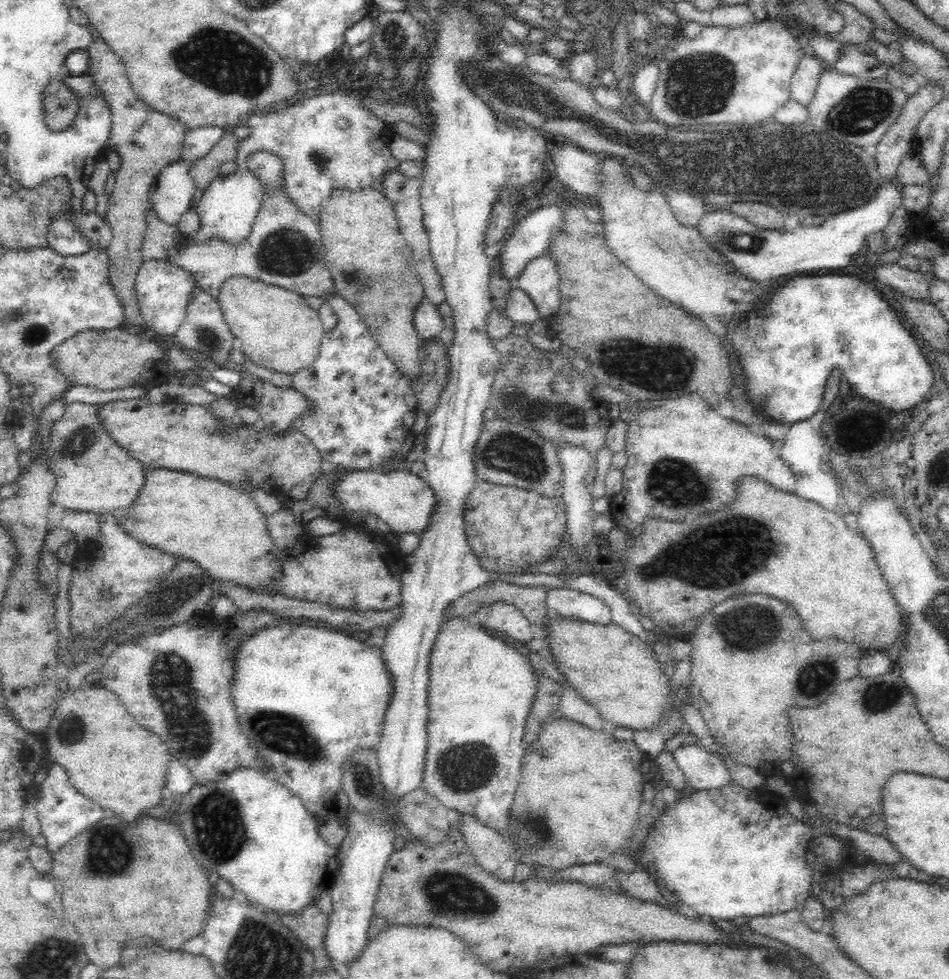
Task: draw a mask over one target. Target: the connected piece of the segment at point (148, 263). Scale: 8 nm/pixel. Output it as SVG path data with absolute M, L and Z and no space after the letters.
M145 257L135 278L138 304L140 305L143 322L150 326L151 335L174 334L184 322L187 306L192 291L198 287L195 278L184 269L162 260L150 260Z

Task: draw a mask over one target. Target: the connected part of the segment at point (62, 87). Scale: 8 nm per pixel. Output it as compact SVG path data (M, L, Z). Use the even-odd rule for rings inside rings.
M58 79L51 80L43 92L43 115L48 128L68 128L79 112L79 96Z

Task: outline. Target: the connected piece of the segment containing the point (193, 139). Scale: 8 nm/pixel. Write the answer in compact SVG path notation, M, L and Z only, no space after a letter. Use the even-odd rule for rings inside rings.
M205 126L189 130L185 134L184 150L178 161L182 160L190 163L208 155L224 133L225 129L223 127L216 126Z

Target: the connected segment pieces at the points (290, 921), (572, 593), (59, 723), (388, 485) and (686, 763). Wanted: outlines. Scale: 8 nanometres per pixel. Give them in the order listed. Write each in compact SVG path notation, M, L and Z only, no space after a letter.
M305 905L296 914L277 914L279 919L298 937L308 950L322 948L328 916L317 905Z
M572 588L547 591L546 604L551 614L598 625L612 623L611 608L599 598Z
M85 683L80 689L68 692L62 686L57 698L57 715L49 722L46 743L48 758L66 769L71 785L104 810L112 810L120 820L136 822L144 814L142 810L154 808L162 802L162 789L171 760L168 747L156 734L144 730L140 724L136 726L118 695L108 689Z
M344 469L341 478L331 488L334 497L338 499L338 505L342 507L342 514L338 514L336 519L343 525L349 515L357 514L362 520L368 515L376 515L376 518L388 524L394 534L413 532L420 535L428 526L432 508L436 504L434 492L428 487L425 477L403 470L380 473L373 470Z
M683 744L673 758L686 776L687 784L698 790L712 790L734 783L726 764L717 755L708 753L697 744Z

